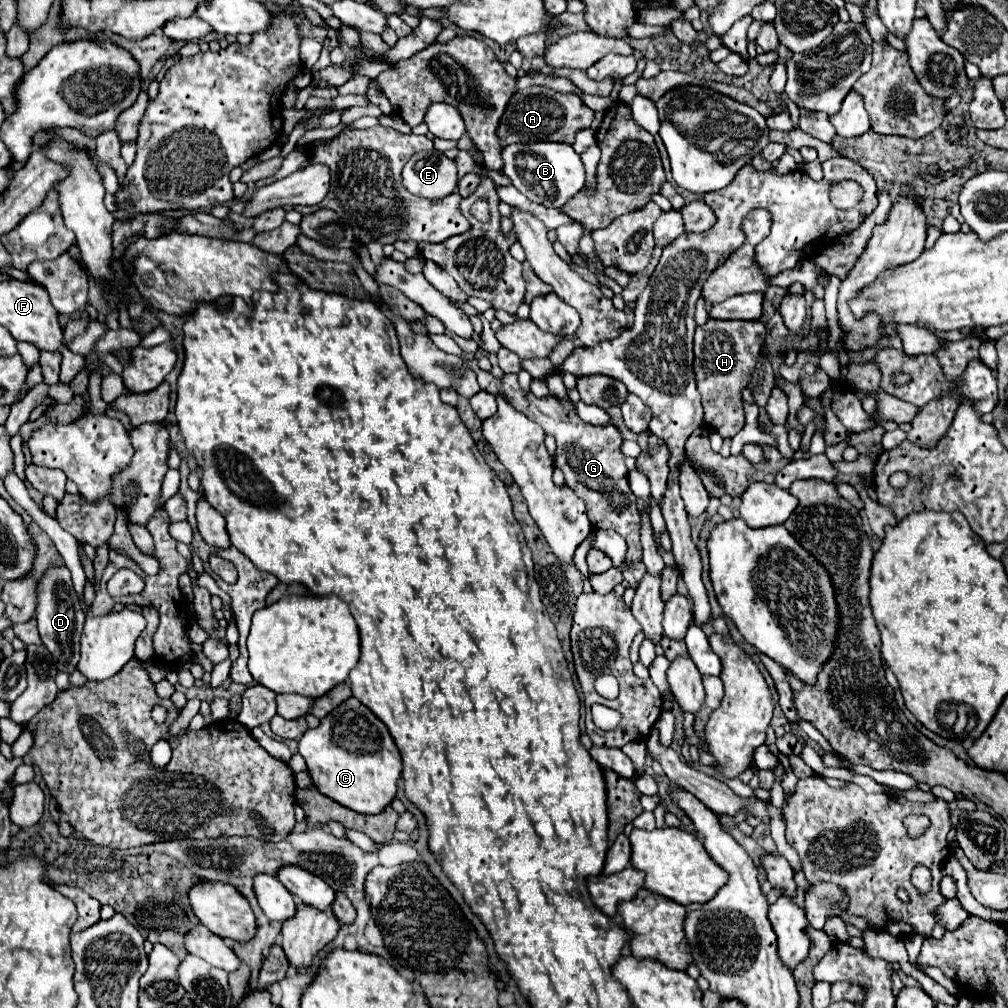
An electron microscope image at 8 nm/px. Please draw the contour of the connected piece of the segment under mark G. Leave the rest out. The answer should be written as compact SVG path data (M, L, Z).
M467 360L469 368L477 372L477 380L481 390L487 390L491 394L503 392L507 400L523 412L529 420L541 424L541 428L547 434L553 434L557 440L557 450L555 450L555 466L565 474L565 484L587 504L587 516L589 522L593 522L595 528L605 530L611 528L619 532L627 540L627 560L625 564L639 562L641 560L641 514L637 512L635 506L635 496L623 494L619 490L609 490L609 488L629 488L627 482L627 468L623 462L621 454L621 434L613 424L605 426L593 426L583 422L577 412L575 404L571 400L559 400L553 394L547 394L543 398L533 396L531 392L521 390L517 382L517 374L503 374L501 378L495 378L491 372L483 372L477 366L477 360Z

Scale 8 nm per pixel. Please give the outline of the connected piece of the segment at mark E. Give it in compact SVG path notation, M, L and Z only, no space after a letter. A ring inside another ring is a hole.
M417 152L403 166L403 186L421 198L439 200L457 186L457 168L443 152Z

